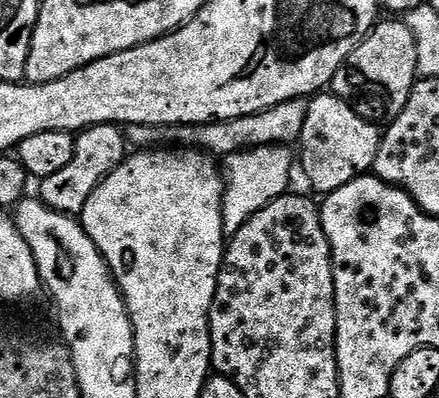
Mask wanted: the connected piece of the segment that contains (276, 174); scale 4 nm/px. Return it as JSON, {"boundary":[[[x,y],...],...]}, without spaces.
{"boundary":[[[305,97],[287,100],[276,107],[260,111],[256,115],[244,115],[228,121],[212,121],[208,124],[130,124],[123,129],[123,134],[127,145],[134,150],[148,150],[153,146],[164,146],[166,142],[178,142],[180,146],[203,150],[215,157],[228,155],[221,161],[221,176],[224,179],[223,190],[223,230],[227,237],[231,237],[246,224],[246,222],[278,197],[285,195],[289,191],[290,178],[296,166],[295,153],[286,147],[278,144],[286,142],[295,143],[305,125],[306,114],[308,113],[308,100]]]}

